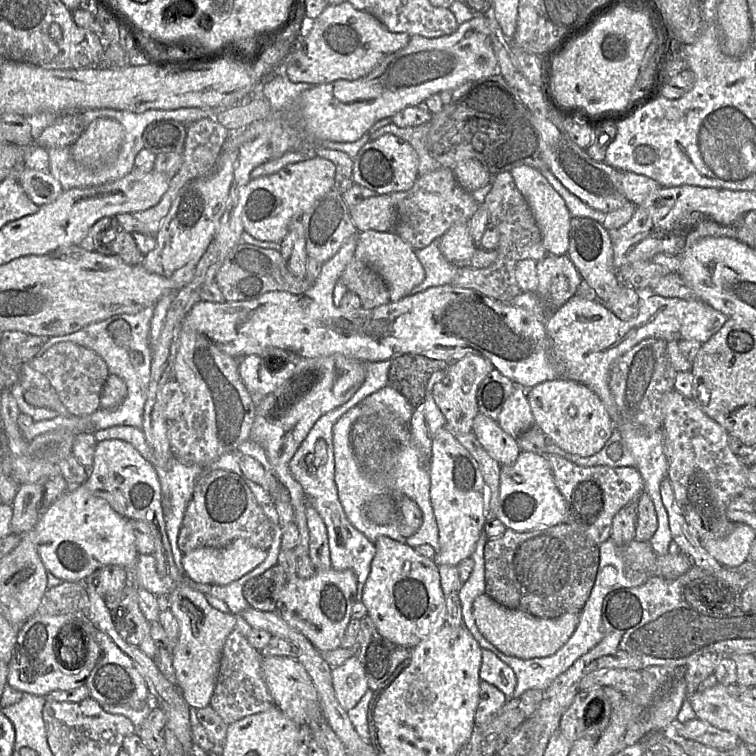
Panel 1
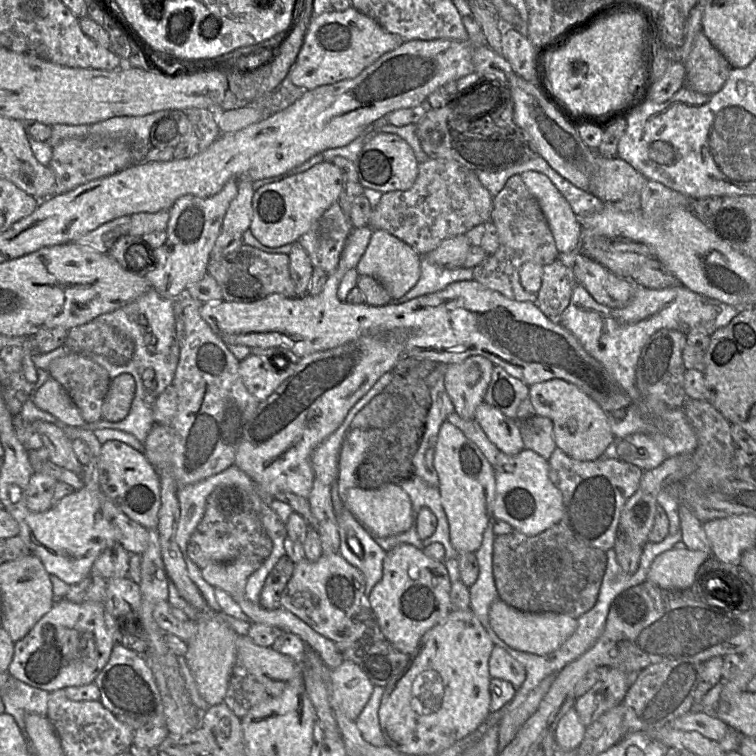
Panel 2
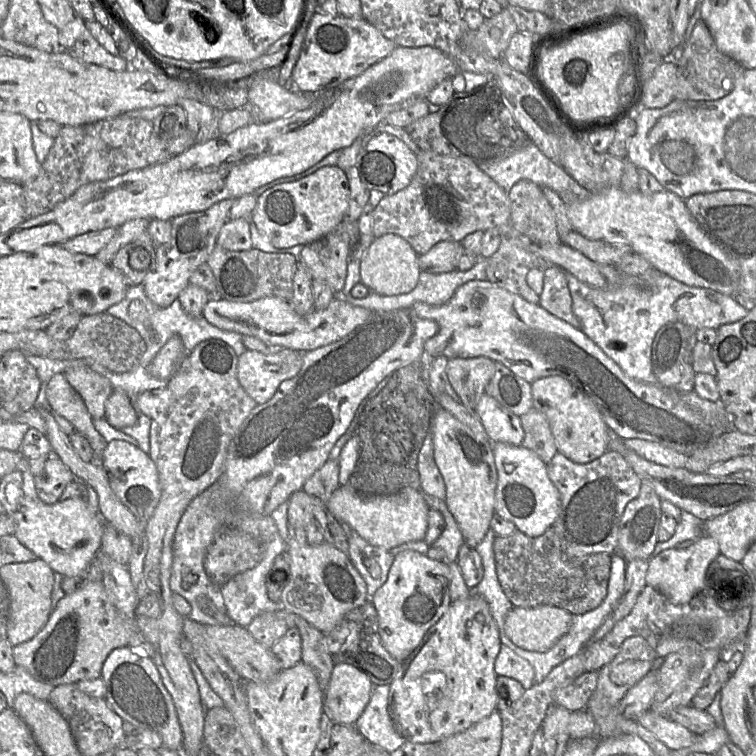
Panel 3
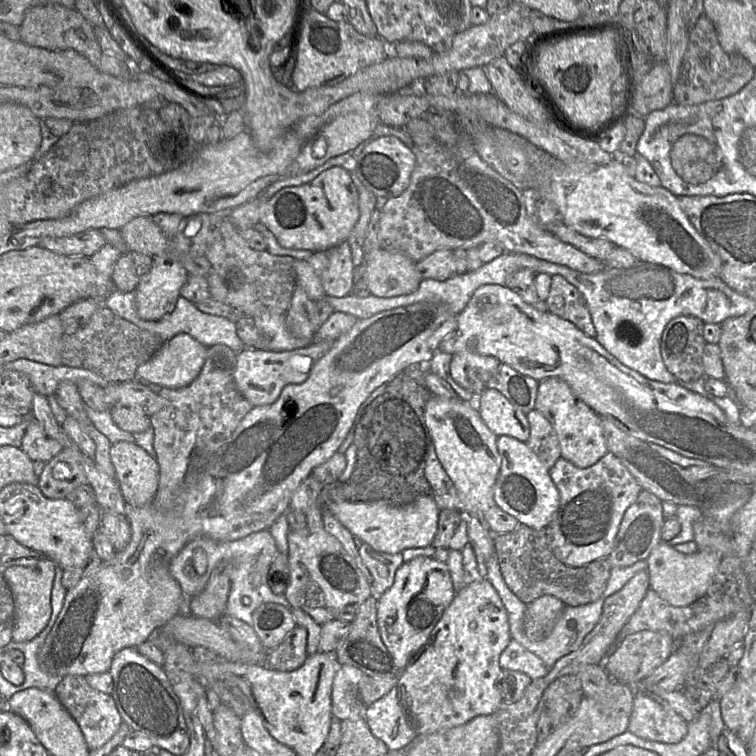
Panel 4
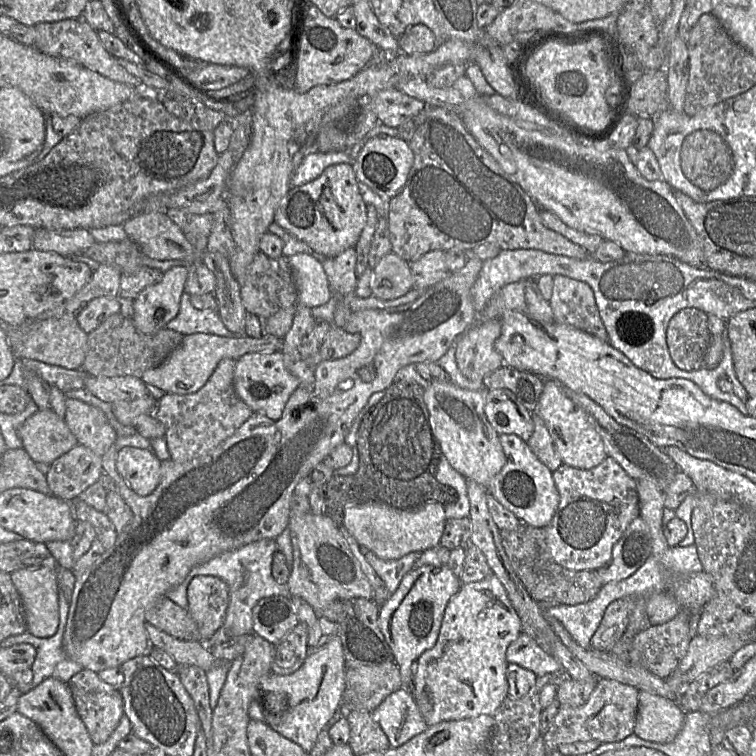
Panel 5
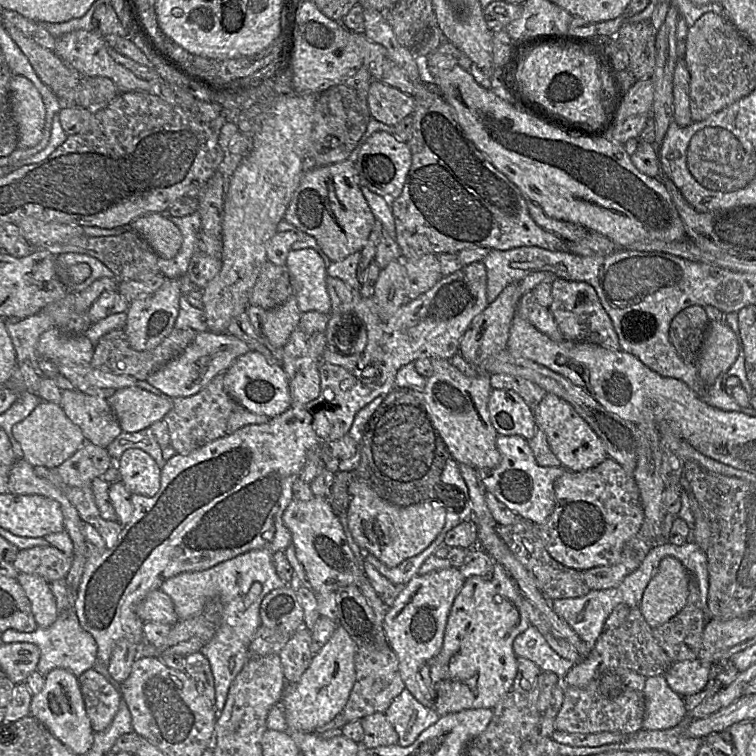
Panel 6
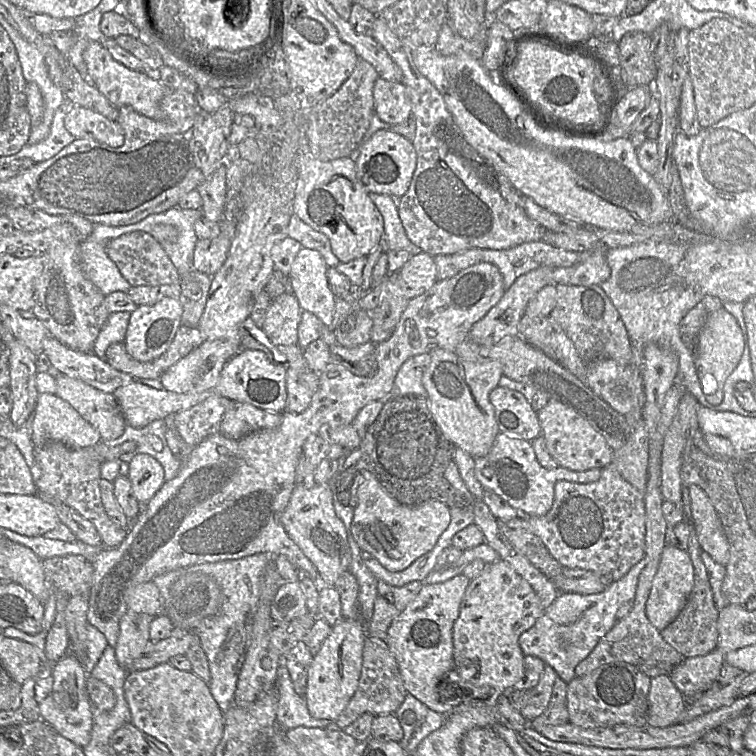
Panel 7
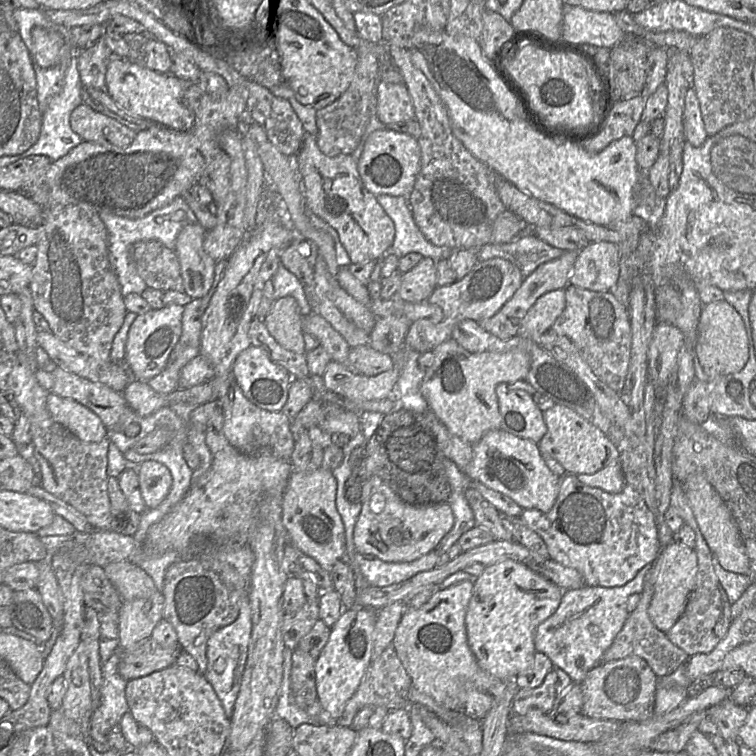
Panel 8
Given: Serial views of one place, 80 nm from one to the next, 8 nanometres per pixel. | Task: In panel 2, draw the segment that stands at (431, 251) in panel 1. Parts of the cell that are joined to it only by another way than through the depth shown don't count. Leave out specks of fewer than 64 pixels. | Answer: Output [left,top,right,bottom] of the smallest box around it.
[390,256,473,304]

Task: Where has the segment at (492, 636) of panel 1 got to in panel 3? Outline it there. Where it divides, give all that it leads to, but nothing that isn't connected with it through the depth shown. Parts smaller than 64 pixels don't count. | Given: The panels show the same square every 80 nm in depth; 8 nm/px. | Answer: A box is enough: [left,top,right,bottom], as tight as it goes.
[504,607,572,652]

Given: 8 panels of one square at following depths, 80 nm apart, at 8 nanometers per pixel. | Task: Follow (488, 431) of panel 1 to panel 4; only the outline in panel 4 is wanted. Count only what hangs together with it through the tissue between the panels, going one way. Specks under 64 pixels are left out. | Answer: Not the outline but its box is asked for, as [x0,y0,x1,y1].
[479,389,530,442]

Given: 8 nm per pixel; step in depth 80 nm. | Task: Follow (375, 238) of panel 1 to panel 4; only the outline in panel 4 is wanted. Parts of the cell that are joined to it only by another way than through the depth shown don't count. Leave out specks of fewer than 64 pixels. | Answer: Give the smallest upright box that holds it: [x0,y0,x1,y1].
[363,248,421,298]

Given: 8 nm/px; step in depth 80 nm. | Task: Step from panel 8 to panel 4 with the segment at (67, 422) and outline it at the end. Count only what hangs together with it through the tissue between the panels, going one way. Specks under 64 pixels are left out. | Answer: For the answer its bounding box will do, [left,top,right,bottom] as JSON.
[21,420,64,463]

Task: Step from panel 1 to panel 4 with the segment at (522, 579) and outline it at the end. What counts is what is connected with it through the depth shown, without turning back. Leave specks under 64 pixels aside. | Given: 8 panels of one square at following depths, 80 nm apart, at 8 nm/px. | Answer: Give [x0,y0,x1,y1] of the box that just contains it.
[494,525,611,607]

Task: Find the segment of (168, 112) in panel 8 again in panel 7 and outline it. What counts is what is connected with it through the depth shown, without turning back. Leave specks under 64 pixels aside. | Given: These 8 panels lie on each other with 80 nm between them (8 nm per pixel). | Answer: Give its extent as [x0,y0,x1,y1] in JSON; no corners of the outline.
[83,40,166,118]

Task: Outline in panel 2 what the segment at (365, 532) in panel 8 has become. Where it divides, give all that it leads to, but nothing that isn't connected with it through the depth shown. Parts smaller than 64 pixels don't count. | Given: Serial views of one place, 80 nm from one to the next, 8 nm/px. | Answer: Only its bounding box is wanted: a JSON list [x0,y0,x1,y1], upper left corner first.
[339,484,415,538]

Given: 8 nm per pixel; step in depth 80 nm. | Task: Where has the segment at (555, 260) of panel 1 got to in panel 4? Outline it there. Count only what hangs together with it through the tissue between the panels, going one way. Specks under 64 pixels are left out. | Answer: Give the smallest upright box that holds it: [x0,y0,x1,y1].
[545,274,596,338]

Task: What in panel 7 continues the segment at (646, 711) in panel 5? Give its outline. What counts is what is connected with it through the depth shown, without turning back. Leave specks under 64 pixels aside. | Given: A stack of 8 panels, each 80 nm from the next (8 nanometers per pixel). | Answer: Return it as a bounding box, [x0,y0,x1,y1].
[647,675,685,727]

